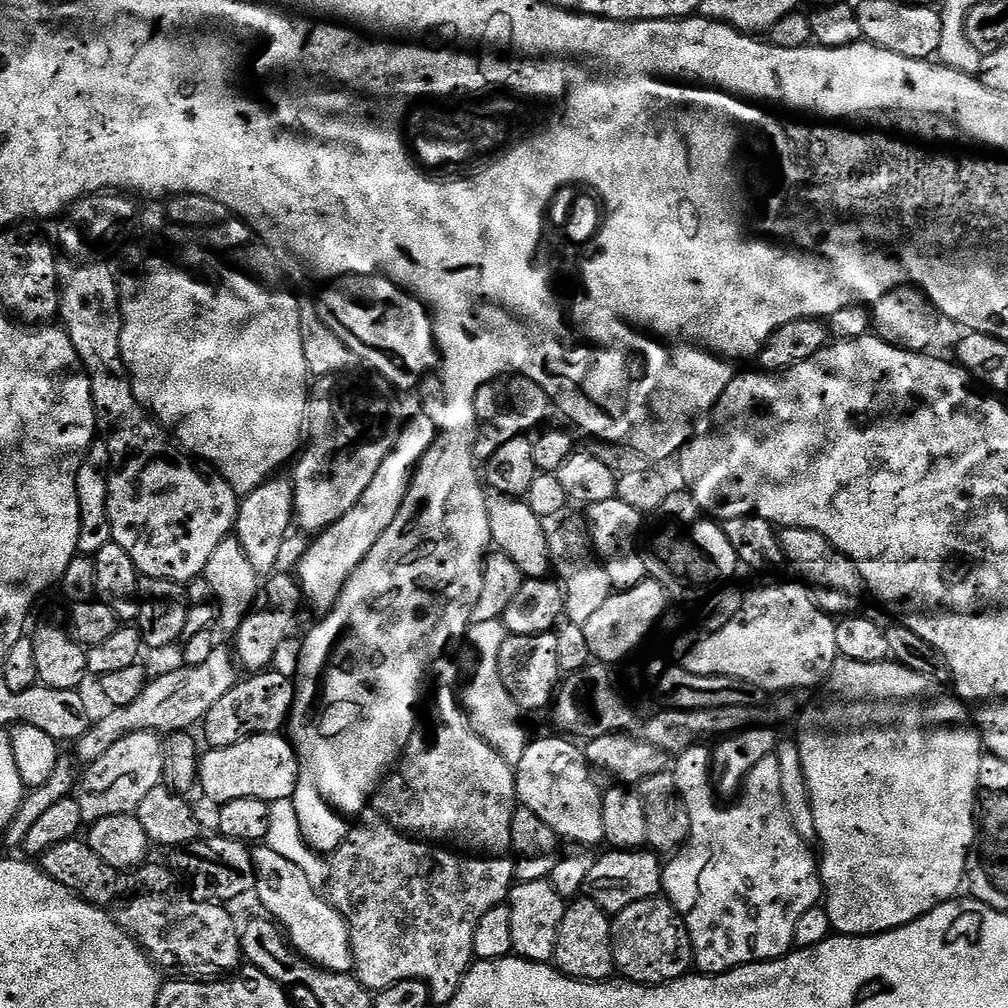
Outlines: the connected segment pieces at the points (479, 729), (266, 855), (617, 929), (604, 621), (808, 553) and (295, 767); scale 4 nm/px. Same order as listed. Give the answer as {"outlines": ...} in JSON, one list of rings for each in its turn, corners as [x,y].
{"outlines":[[[[503,619],[494,622],[478,622],[468,629],[466,644],[472,647],[472,665],[464,676],[464,685],[458,688],[462,707],[468,713],[472,729],[487,742],[507,764],[515,766],[530,743],[530,735],[520,721],[522,710],[510,698],[506,686],[500,677],[498,656],[502,650],[502,642],[509,636],[504,629]]],[[[266,846],[251,849],[252,867],[254,869],[254,896],[260,899],[267,915],[286,933],[293,948],[304,959],[315,964],[317,968],[325,968],[327,972],[351,973],[352,950],[348,947],[348,929],[340,913],[318,893],[304,871],[298,870],[294,862],[282,858],[282,854],[274,854]]],[[[664,898],[634,902],[634,906],[626,906],[626,910],[615,913],[612,920],[612,949],[616,972],[633,984],[669,984],[672,980],[681,980],[689,975],[694,964],[692,943],[684,918]]],[[[647,578],[625,592],[613,591],[612,596],[606,598],[606,602],[602,602],[602,607],[590,618],[590,622],[582,625],[592,660],[609,666],[616,666],[619,660],[627,661],[664,619],[669,611],[668,604],[670,597],[663,586]]],[[[786,528],[779,533],[778,539],[784,559],[796,567],[801,581],[810,589],[816,605],[833,618],[843,618],[855,613],[860,599],[866,596],[866,585],[856,568],[856,563],[848,556],[843,556],[829,540],[814,530],[805,528]]],[[[271,732],[270,734],[258,734],[246,738],[242,742],[238,742],[234,746],[226,746],[225,748],[208,748],[200,757],[200,774],[198,777],[199,791],[204,791],[204,796],[208,800],[213,800],[216,806],[225,804],[226,802],[234,802],[234,798],[258,798],[259,800],[267,800],[269,802],[274,800],[291,800],[293,794],[296,792],[296,783],[300,777],[300,766],[296,758],[295,747],[287,735],[277,734]]]]}

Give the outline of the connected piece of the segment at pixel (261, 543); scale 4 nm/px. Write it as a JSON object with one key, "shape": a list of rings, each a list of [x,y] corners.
{"shape":[[[273,474],[264,480],[253,492],[243,493],[236,506],[236,527],[234,535],[240,543],[246,562],[257,574],[272,574],[277,571],[276,563],[284,552],[284,539],[288,527],[293,527],[292,481],[287,475]]]}

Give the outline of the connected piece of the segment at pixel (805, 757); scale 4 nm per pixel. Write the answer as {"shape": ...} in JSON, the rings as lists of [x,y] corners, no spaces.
{"shape":[[[843,658],[837,659],[832,673],[823,685],[823,692],[824,697],[821,698],[820,704],[806,709],[804,717],[802,717],[803,712],[799,717],[800,736],[798,735],[802,770],[814,810],[816,840],[821,848],[819,848],[818,867],[822,885],[822,904],[827,908],[832,927],[839,935],[876,936],[880,932],[889,932],[922,918],[930,910],[953,899],[959,893],[956,891],[965,883],[970,853],[978,835],[980,767],[986,752],[982,747],[981,733],[970,723],[969,709],[955,695],[947,696],[944,690],[937,687],[927,676],[914,674],[914,670],[906,670],[898,663],[867,664]]]}

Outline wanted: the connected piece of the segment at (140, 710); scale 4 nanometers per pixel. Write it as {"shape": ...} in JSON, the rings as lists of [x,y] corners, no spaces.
{"shape":[[[213,647],[203,664],[179,667],[157,680],[156,677],[149,679],[138,698],[130,700],[126,706],[108,710],[97,724],[95,721],[88,732],[75,741],[75,759],[84,766],[98,762],[98,758],[102,758],[102,754],[106,754],[114,742],[122,742],[122,738],[131,732],[171,734],[191,729],[191,724],[199,725],[210,706],[214,706],[214,702],[218,702],[218,698],[222,698],[222,694],[226,694],[226,690],[230,690],[234,683],[232,666],[224,660],[224,652],[220,648]]]}

